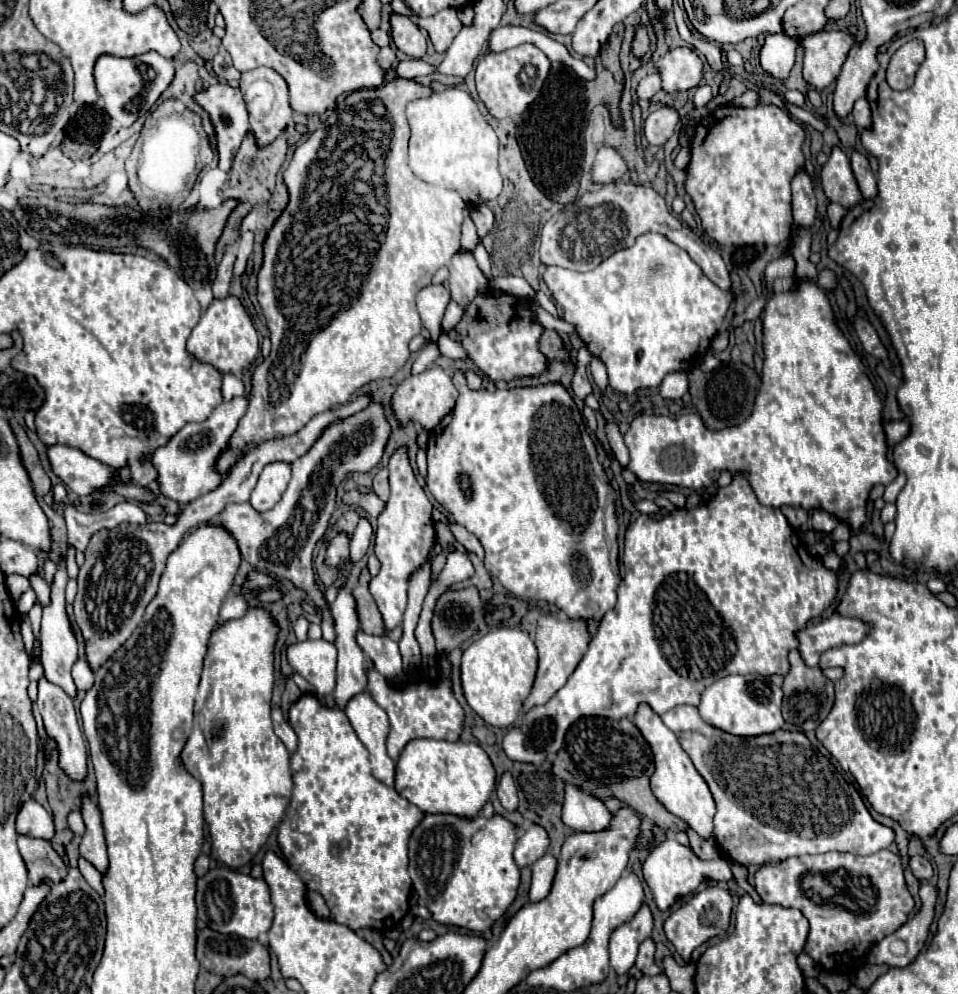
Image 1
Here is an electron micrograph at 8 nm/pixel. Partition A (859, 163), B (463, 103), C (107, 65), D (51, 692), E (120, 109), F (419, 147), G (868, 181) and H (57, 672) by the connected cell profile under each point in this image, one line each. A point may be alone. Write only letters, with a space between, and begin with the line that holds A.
A G
B F
C E
D
H

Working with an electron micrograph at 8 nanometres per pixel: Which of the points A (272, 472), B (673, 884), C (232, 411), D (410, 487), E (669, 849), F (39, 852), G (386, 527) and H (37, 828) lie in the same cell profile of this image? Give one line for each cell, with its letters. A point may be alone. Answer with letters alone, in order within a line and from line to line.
A
B E
C
D G
F
H

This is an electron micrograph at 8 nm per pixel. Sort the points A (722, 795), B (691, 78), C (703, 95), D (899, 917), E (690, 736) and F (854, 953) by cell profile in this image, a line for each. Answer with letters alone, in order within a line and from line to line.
A E
B
C
D F

